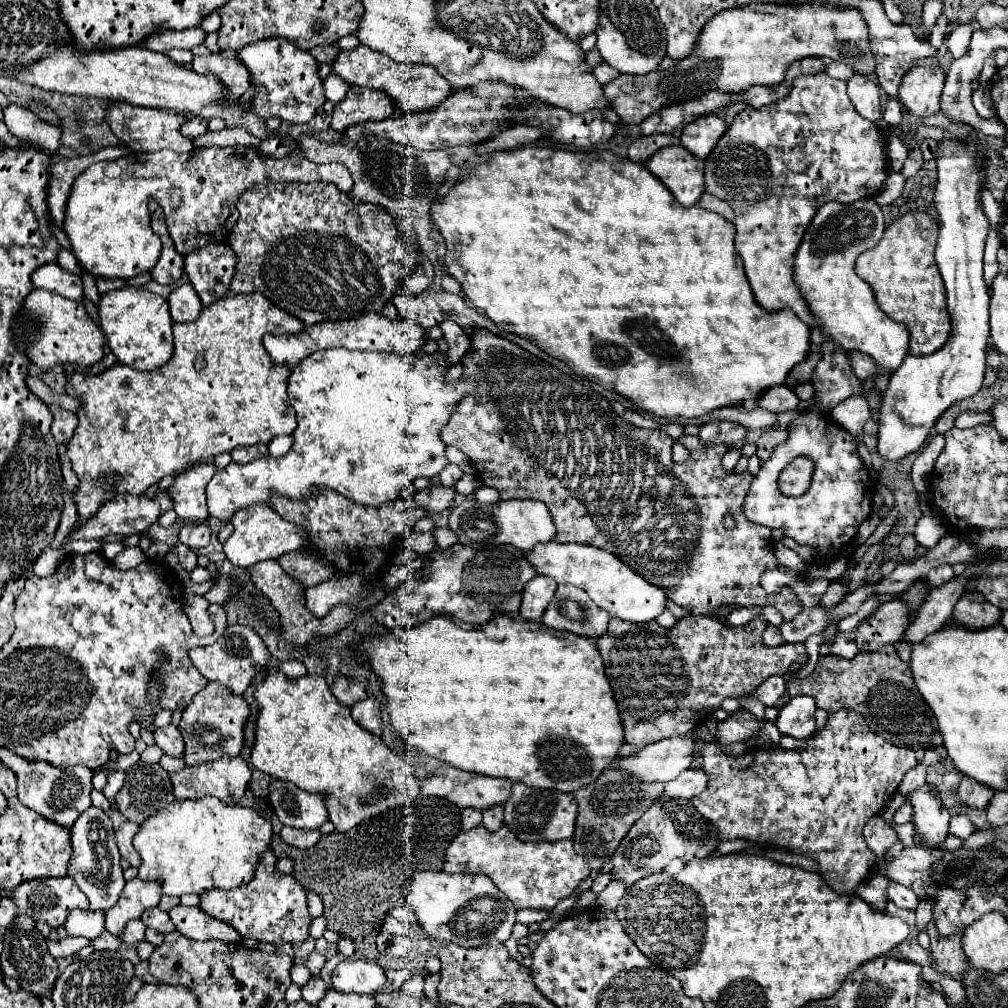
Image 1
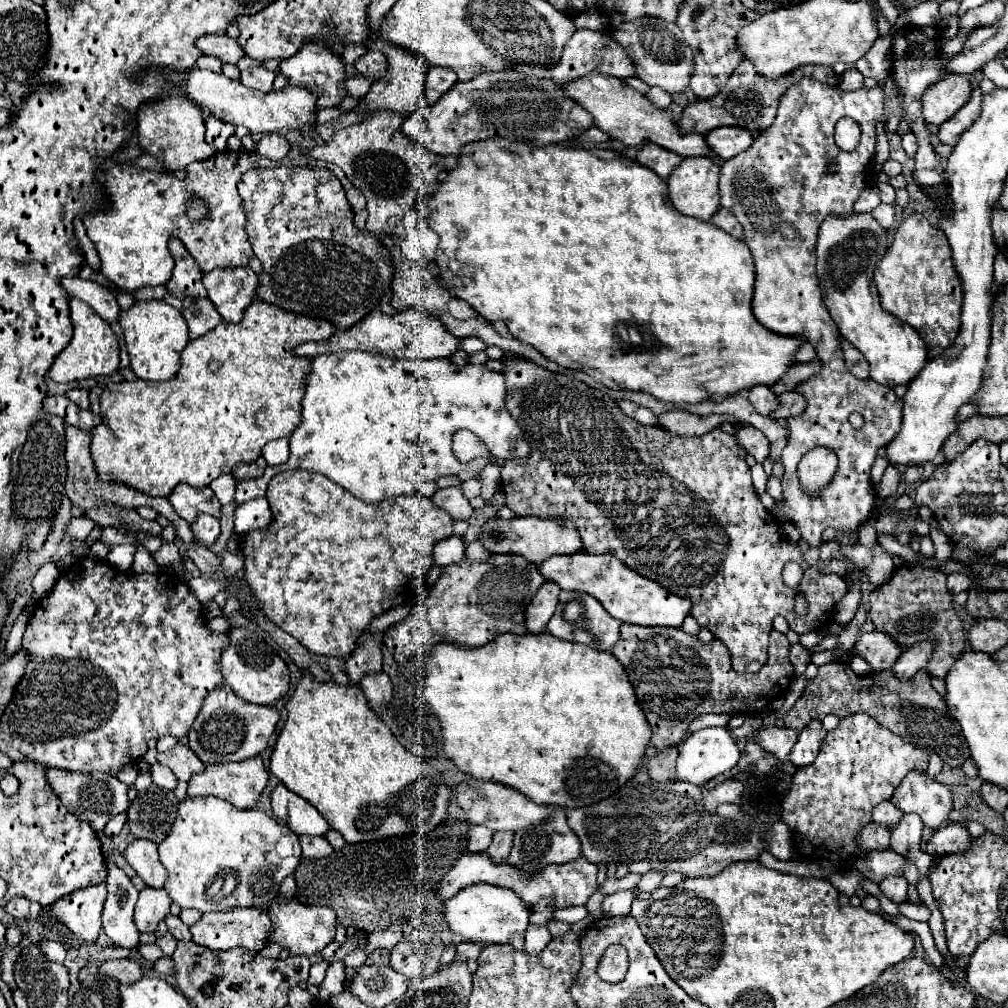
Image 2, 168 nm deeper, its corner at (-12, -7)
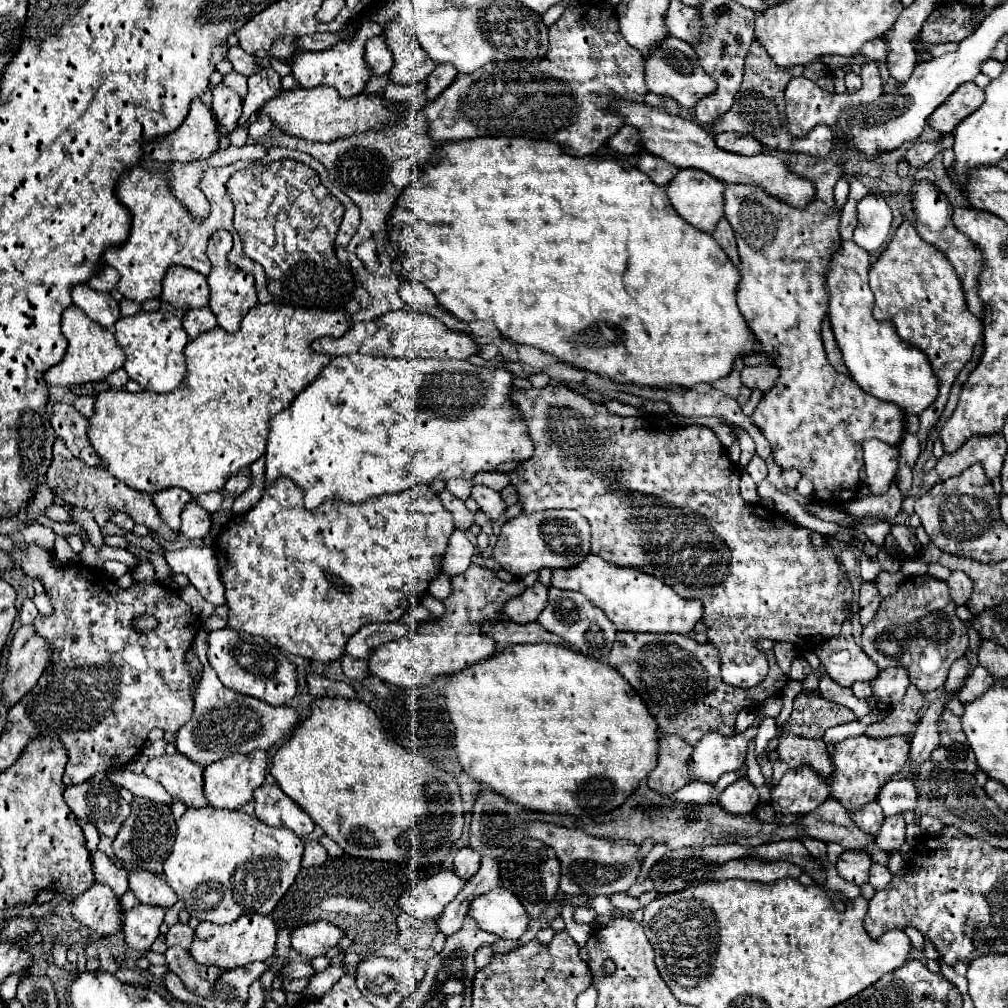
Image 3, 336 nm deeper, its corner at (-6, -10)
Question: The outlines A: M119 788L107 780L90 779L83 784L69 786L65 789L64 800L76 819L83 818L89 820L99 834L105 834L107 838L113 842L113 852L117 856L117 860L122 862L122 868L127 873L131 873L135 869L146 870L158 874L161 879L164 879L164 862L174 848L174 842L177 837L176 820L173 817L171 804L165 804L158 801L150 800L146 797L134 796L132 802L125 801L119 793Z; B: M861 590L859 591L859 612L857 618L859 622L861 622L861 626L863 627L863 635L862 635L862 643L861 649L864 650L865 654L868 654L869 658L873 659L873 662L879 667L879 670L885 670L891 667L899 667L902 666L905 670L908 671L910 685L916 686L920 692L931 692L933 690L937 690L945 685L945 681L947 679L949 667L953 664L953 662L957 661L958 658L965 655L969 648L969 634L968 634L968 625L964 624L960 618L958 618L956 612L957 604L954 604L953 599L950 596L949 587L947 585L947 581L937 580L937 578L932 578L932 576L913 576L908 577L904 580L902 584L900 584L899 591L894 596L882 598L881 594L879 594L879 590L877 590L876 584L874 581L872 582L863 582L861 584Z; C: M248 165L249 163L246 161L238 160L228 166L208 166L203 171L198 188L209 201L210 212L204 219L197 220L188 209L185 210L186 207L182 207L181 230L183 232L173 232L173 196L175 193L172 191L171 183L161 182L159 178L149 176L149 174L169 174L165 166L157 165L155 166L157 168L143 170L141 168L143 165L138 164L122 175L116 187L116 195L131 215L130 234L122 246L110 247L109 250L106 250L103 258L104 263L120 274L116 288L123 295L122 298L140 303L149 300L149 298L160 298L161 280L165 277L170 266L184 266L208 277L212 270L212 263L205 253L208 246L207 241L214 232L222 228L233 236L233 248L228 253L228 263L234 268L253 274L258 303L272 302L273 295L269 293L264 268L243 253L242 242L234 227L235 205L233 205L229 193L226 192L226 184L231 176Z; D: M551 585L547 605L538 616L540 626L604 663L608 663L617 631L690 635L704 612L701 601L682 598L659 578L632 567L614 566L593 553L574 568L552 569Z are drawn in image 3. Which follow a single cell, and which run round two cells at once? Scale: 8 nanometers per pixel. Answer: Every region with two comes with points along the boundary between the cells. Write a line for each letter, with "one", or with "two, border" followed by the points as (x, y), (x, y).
A: two, border (130, 803), (130, 814), (124, 820), (114, 838)
B: two, border (883, 598), (876, 612), (864, 627)
C: one
D: two, border (552, 587), (571, 589), (583, 594), (604, 613), (618, 630)

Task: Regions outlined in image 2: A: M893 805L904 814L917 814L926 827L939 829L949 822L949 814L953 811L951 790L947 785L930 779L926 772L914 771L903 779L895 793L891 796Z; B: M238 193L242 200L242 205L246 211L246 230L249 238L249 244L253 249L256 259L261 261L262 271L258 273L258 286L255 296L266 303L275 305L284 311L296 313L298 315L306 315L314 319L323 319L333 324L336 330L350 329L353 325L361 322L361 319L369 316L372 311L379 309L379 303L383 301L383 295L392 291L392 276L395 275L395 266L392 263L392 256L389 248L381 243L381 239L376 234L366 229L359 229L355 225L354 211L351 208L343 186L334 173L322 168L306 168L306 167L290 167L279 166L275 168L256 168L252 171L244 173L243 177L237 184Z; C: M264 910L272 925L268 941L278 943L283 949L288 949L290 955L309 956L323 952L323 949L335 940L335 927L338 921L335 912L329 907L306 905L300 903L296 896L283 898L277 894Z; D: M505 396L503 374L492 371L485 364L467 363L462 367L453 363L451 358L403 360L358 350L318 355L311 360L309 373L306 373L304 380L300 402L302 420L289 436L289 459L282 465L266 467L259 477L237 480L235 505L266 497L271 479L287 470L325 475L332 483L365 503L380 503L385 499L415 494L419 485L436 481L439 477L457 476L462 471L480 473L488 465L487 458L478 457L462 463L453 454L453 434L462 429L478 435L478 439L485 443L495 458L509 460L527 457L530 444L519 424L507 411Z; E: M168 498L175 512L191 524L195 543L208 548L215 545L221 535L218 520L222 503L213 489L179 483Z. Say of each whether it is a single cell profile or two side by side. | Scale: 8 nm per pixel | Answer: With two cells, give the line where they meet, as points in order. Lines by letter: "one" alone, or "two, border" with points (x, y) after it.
A: one
B: one
C: one
D: one
E: two, border (217, 520), (214, 516), (203, 513), (190, 523)

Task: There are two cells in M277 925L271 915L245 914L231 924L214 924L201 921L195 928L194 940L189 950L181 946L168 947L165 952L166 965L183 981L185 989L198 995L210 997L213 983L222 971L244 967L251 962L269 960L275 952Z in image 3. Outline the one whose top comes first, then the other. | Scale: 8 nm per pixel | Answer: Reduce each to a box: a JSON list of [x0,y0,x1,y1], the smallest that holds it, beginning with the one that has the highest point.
[[189,914,277,971],[165,946,221,997]]

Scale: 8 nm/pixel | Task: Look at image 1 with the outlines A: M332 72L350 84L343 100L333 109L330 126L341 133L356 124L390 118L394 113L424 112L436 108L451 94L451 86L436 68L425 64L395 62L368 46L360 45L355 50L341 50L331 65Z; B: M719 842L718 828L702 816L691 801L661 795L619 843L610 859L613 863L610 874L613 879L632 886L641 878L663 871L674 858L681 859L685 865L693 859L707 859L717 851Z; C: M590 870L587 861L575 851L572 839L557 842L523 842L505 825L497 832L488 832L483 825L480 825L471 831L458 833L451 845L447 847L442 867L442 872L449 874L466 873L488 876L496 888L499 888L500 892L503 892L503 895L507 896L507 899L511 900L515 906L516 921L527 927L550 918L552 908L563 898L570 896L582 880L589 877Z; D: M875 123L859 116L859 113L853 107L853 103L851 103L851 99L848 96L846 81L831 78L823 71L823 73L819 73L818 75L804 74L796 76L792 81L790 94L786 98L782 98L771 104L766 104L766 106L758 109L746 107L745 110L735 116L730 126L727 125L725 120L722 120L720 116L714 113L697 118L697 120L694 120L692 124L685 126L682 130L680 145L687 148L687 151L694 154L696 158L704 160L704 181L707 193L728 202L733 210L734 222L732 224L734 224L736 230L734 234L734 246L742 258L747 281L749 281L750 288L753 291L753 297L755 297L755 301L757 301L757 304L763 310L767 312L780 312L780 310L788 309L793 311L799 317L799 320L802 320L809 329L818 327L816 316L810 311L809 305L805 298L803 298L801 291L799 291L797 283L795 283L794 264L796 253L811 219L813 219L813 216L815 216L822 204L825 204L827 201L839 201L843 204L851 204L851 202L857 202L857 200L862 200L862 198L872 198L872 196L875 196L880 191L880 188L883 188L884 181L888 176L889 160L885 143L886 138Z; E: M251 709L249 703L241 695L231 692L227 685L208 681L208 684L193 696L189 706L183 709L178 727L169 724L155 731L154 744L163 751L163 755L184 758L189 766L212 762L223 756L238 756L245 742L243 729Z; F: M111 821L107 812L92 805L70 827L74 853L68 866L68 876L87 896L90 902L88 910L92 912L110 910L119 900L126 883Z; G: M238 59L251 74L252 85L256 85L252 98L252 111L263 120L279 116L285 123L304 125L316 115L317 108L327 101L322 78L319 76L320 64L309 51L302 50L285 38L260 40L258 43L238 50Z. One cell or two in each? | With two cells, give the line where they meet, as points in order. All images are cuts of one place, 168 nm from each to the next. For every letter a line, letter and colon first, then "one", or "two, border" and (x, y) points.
A: two, border (350, 85), (361, 85), (385, 91), (392, 97), (397, 110)
B: one
C: two, border (550, 910), (546, 908), (523, 907), (516, 911)
D: two, border (728, 126), (716, 143), (705, 160)
E: two, border (178, 727), (184, 744), (182, 757)
F: one
G: one

